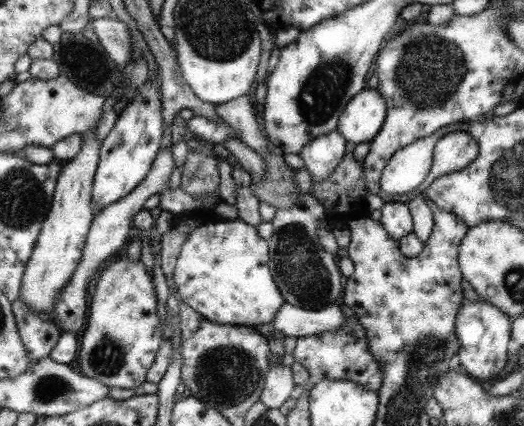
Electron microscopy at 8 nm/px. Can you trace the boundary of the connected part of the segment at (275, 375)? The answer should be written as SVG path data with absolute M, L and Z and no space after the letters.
M281 362L271 363L260 400L268 410L279 409L290 398L294 386L291 367Z

